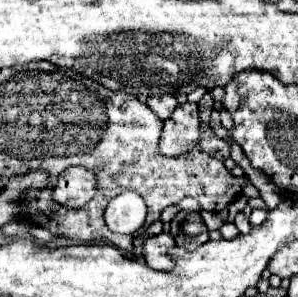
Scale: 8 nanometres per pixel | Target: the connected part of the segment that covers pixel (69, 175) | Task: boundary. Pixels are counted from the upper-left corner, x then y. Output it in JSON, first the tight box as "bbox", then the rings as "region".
{"bbox":[51,166,97,208],"region":[[[71,166],[59,176],[51,198],[63,206],[77,208],[77,206],[85,206],[93,198],[95,188],[97,182],[91,170],[85,170],[81,166]]]}

